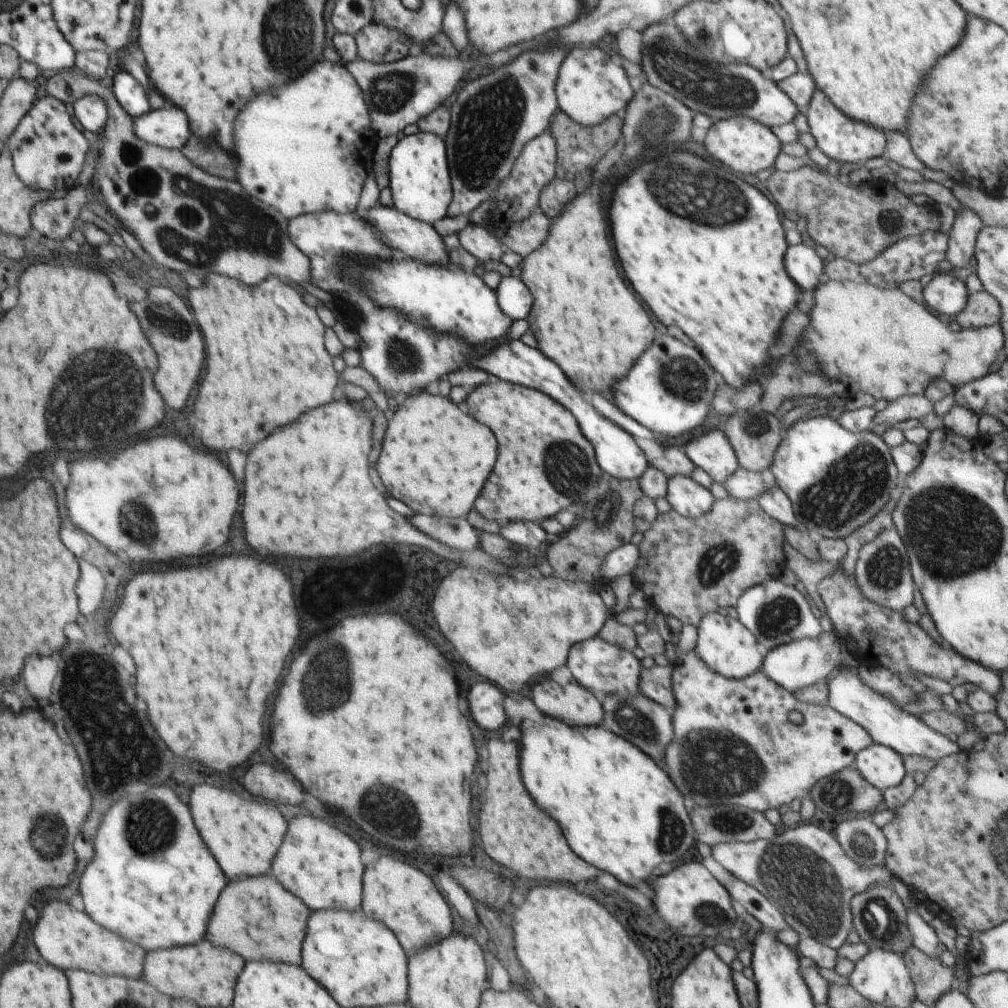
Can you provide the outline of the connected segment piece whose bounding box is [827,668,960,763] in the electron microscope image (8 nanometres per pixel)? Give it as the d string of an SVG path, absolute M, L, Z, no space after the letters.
M838 670L830 675L828 703L833 710L852 720L872 738L876 745L883 745L896 752L902 758L922 756L938 763L941 759L957 754L960 749L957 742L952 742L945 735L929 728L920 718L905 712L898 704L884 699L872 688L866 687L857 676L857 670Z

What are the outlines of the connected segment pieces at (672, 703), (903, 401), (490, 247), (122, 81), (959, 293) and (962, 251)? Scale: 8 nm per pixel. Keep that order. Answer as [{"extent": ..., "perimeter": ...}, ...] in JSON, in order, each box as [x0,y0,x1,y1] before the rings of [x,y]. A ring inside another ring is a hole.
[{"extent":[640,665,677,711],"perimeter":[[[655,665],[653,668],[643,667],[640,680],[642,694],[670,711],[677,706],[677,701],[673,694],[672,676],[672,667]]]},{"extent":[876,395,933,428],"perimeter":[[[925,395],[904,396],[877,412],[876,422],[886,424],[888,428],[894,427],[899,422],[932,415],[933,405]]]},{"extent":[456,224,505,263],"perimeter":[[[471,224],[456,234],[461,246],[481,263],[500,261],[504,254],[505,247],[499,237],[482,226]]]},{"extent":[113,71,150,117],"perimeter":[[[127,71],[119,72],[114,76],[113,96],[130,117],[148,115],[150,102],[148,94],[142,88],[142,84]]]},{"extent":[923,273,969,317],"perimeter":[[[938,273],[923,288],[925,307],[938,316],[955,317],[968,303],[969,293],[964,282],[947,273]]]},{"extent":[946,205,984,268],"perimeter":[[[962,205],[960,213],[956,212],[955,222],[948,236],[946,259],[956,268],[970,267],[970,260],[975,256],[977,235],[984,227],[980,218]]]}]

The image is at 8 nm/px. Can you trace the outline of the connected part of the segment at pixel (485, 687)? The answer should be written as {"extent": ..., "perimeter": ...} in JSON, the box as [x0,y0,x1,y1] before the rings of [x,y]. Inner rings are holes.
{"extent":[468,682,506,728],"perimeter":[[[478,682],[468,692],[470,712],[482,728],[500,728],[506,720],[504,694],[490,682]]]}

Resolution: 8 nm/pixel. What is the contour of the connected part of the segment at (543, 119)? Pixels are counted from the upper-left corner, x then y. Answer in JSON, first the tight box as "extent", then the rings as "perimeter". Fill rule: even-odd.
{"extent":[446,50,564,217],"perimeter":[[[532,50],[514,62],[498,67],[494,72],[472,80],[458,94],[456,104],[451,109],[451,124],[446,134],[448,169],[453,182],[453,202],[447,211],[448,217],[470,216],[482,203],[488,201],[499,190],[505,179],[511,176],[515,163],[523,149],[551,126],[551,121],[559,109],[555,87],[560,66],[564,61],[564,50]]]}

